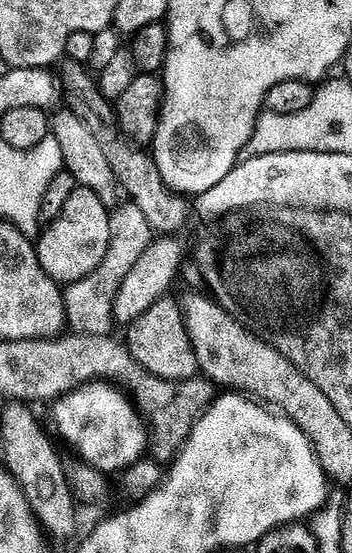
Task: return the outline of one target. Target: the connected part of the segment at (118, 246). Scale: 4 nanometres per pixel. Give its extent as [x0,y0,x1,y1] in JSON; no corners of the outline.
[64,201,156,336]

